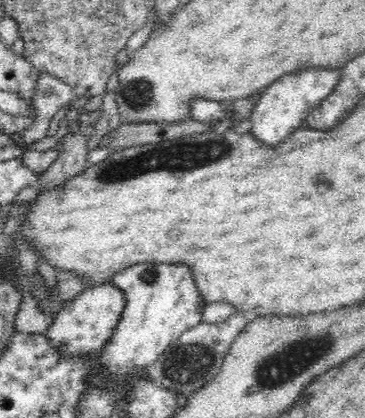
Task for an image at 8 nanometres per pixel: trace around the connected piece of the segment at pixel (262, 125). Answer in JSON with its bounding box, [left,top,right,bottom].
[244,68,340,146]

